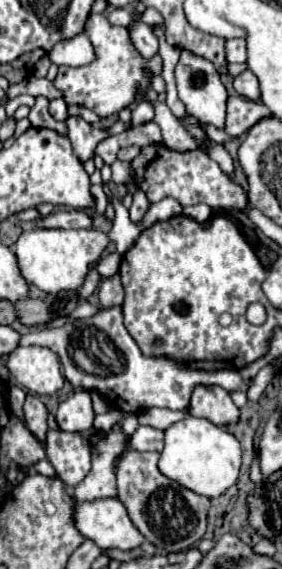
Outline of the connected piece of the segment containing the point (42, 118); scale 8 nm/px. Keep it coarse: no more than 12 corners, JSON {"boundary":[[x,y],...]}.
{"boundary":[[37,97],[29,121],[33,127],[67,135],[67,123],[49,115],[49,99]]}

